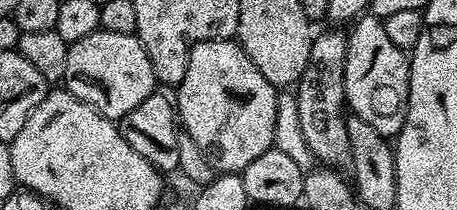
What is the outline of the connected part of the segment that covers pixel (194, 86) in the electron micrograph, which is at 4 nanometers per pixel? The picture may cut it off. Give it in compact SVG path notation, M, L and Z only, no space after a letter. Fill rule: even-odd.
M234 40L202 41L194 45L185 67L185 79L181 79L177 93L177 117L182 132L189 134L193 143L203 149L219 173L242 174L243 169L257 159L257 155L272 148L277 119L276 86L270 85L265 75L253 67L249 55L245 55Z

